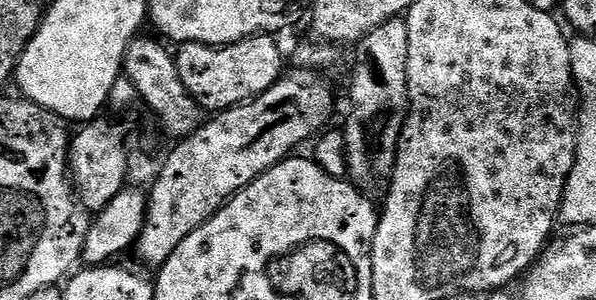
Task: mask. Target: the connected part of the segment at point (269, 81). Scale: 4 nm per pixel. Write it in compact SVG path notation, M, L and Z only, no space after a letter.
M259 33L238 43L230 43L227 47L209 47L203 43L181 44L176 51L180 81L184 81L184 89L188 89L188 93L192 93L199 105L210 113L249 103L283 78L282 51L274 39L277 38L273 34Z

